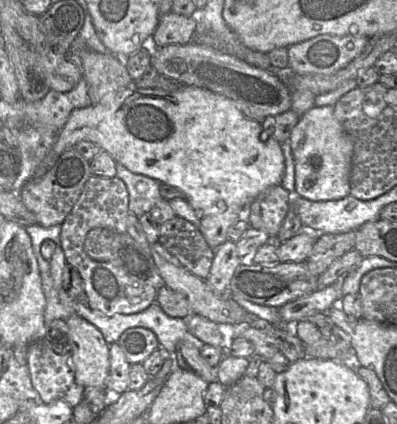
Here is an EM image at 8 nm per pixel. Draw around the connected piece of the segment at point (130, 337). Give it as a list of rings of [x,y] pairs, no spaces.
[[[144,327],[125,330],[117,343],[130,364],[142,364],[159,347],[156,335]]]

